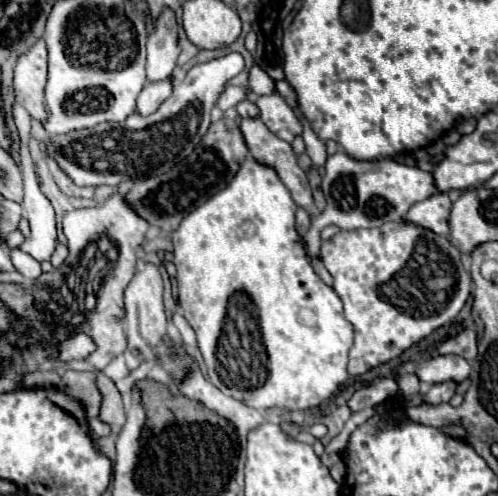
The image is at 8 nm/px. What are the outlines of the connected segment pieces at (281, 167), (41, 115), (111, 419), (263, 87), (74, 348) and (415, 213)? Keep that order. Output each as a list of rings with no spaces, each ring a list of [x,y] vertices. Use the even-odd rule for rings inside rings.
[[[242,119],[242,133],[244,133],[246,145],[248,145],[248,149],[250,149],[250,155],[252,155],[256,161],[274,167],[274,169],[278,171],[278,175],[282,177],[282,181],[286,183],[286,187],[290,189],[292,199],[296,201],[296,205],[298,205],[298,207],[304,207],[304,209],[310,213],[310,217],[314,219],[314,217],[316,217],[316,211],[312,209],[312,207],[314,207],[312,189],[310,189],[310,183],[308,183],[308,179],[306,179],[306,173],[304,173],[304,171],[298,167],[298,163],[296,163],[296,155],[294,155],[290,143],[278,139],[260,119]]]
[[[38,39],[28,53],[24,53],[14,71],[14,91],[16,101],[26,107],[26,111],[38,119],[46,121],[46,107],[44,107],[44,87],[48,75],[48,51],[42,39]]]
[[[102,373],[96,375],[96,385],[100,389],[100,393],[104,395],[104,401],[102,401],[102,411],[100,411],[100,419],[106,421],[110,427],[112,427],[112,433],[116,435],[124,421],[126,421],[126,415],[124,415],[124,405],[122,405],[122,397],[116,389],[116,385]]]
[[[254,63],[248,73],[248,89],[256,95],[274,93],[274,81],[270,79],[270,75],[266,75],[266,71],[262,71],[262,67],[258,67],[258,63]]]
[[[78,333],[70,339],[64,339],[62,343],[54,345],[54,347],[58,349],[58,361],[70,363],[70,361],[84,361],[86,355],[90,355],[90,351],[94,351],[96,343],[86,333]]]
[[[440,193],[426,201],[420,201],[410,207],[408,215],[402,217],[404,223],[414,223],[418,227],[426,227],[436,235],[448,235],[448,213],[450,213],[450,197]]]

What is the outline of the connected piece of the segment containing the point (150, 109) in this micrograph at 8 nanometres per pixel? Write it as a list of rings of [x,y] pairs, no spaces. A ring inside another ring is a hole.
[[[158,81],[158,83],[146,83],[142,93],[136,99],[136,113],[138,115],[152,115],[164,99],[168,99],[172,93],[172,81]]]

